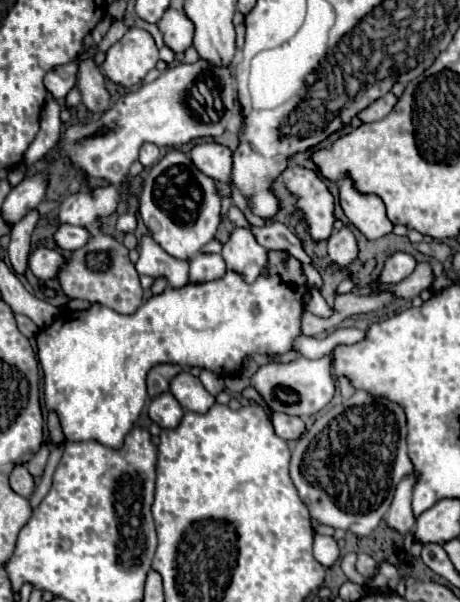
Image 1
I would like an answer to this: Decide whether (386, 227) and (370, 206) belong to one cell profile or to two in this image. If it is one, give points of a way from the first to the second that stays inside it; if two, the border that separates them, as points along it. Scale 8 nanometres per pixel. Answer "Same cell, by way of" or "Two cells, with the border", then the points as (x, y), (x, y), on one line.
Same cell, by way of (377, 219)

